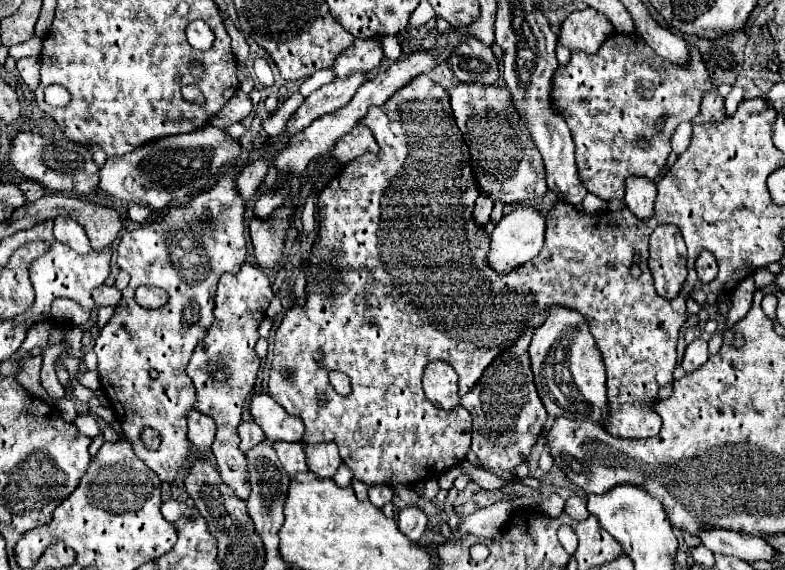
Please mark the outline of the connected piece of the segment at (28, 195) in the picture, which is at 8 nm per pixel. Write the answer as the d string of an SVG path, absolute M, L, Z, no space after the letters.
M23 180L23 182L19 184L19 188L21 188L21 192L25 194L25 206L33 204L35 200L39 200L39 198L45 194L45 190L41 188L41 184L33 184L33 180Z

